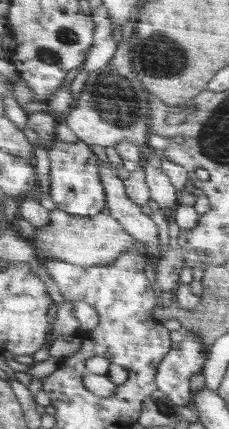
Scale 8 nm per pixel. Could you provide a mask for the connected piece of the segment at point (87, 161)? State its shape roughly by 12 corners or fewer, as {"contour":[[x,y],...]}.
{"contour":[[90,143],[48,149],[57,209],[96,217],[108,204]]}

